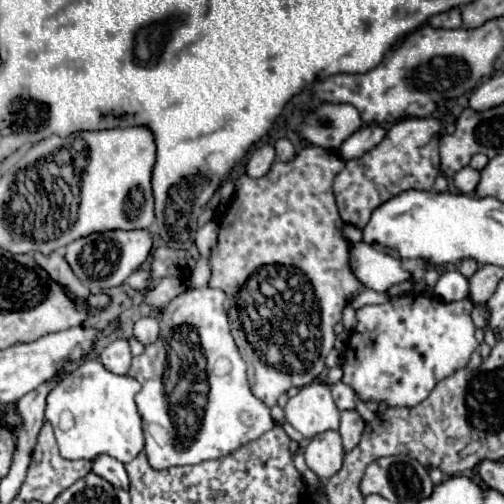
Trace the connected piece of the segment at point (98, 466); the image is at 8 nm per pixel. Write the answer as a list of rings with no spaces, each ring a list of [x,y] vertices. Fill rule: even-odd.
[[[98,456],[92,462],[92,472],[102,476],[104,480],[108,480],[116,490],[128,490],[128,486],[130,486],[130,478],[128,478],[124,464],[120,464],[118,460],[114,460],[110,456]]]

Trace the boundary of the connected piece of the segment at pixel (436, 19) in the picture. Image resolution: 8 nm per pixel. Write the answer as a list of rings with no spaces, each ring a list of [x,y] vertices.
[[[454,8],[450,12],[436,14],[428,22],[430,22],[432,28],[460,28],[462,26],[462,18],[460,18],[460,10],[458,8]]]

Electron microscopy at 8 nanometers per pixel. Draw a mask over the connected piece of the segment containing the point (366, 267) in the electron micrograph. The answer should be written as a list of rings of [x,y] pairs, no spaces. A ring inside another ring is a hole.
[[[366,242],[352,244],[350,268],[366,288],[376,292],[388,292],[390,286],[410,278],[410,274],[402,270],[396,256],[390,256],[388,252]]]

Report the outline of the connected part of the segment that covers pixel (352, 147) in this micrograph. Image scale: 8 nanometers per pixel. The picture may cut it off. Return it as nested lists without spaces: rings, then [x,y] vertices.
[[[376,124],[364,126],[356,134],[352,134],[348,140],[344,140],[344,144],[338,150],[338,156],[346,162],[352,158],[360,158],[368,150],[372,150],[382,138],[384,138],[384,128],[380,128]]]

